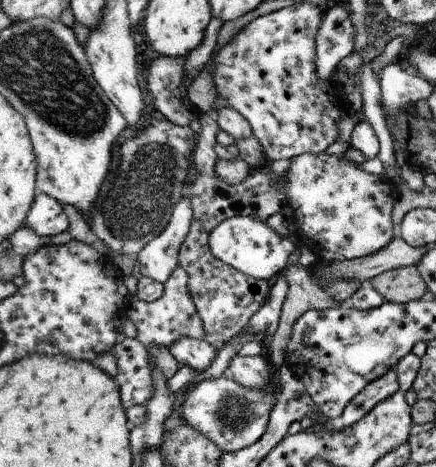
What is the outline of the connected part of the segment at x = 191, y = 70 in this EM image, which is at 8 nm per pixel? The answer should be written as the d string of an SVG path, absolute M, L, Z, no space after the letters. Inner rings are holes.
M212 17L205 30L202 44L198 48L194 48L186 57L186 74L184 74L184 78L193 79L206 67L208 60L212 57L213 51L218 46L218 32L220 32L222 26L224 26L222 20Z

